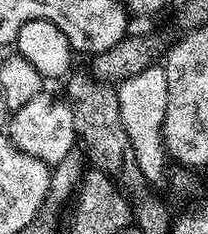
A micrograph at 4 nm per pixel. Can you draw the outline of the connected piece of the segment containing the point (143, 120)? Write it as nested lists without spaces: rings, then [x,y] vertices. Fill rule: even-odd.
[[[152,64],[144,68],[144,72],[136,72],[136,76],[128,76],[117,83],[120,100],[120,116],[124,120],[124,132],[128,132],[128,140],[132,140],[132,152],[136,152],[136,164],[140,172],[151,184],[166,174],[166,158],[168,151],[162,136],[166,109],[168,108],[168,76],[165,65]]]

